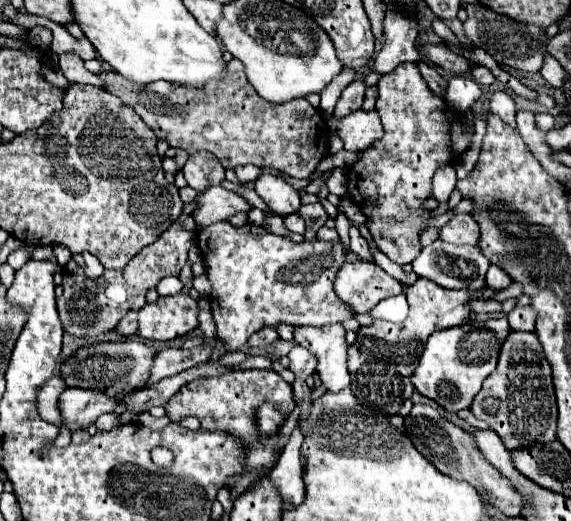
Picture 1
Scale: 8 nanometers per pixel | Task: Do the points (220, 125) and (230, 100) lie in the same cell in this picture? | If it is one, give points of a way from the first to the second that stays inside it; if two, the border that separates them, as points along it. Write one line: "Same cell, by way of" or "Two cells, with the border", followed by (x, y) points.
Same cell, by way of (225, 112)

